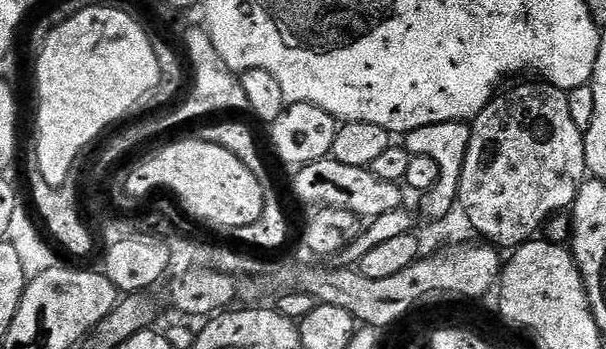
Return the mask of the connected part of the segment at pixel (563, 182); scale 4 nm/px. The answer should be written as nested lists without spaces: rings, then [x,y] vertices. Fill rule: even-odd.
[[[533,82],[537,84],[521,84],[518,88],[513,88],[510,92],[502,91],[494,95],[489,105],[471,121],[471,142],[467,146],[467,158],[463,158],[463,174],[459,182],[457,198],[460,211],[465,211],[465,216],[469,219],[469,224],[478,232],[482,241],[488,242],[498,249],[516,250],[522,244],[528,244],[530,240],[538,235],[537,232],[544,226],[545,220],[552,218],[556,212],[572,209],[573,203],[577,201],[577,195],[582,184],[587,179],[587,169],[585,166],[585,134],[575,126],[575,121],[571,119],[571,110],[567,110],[567,98],[569,94],[562,88],[556,88],[544,82]]]

